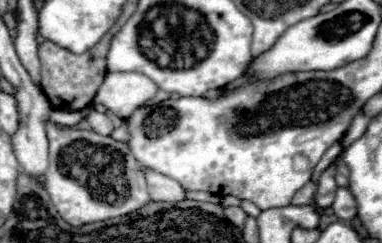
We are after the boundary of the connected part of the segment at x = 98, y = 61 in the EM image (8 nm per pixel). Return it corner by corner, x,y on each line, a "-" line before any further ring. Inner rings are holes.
111,32
107,36
103,36
89,52
77,56
49,40
45,40
39,46
39,58
41,58
41,90
45,92
45,96
49,98
51,106
55,110
65,108
65,110
83,110
85,106
89,106
95,98
95,92
107,72
105,68
105,56
109,50
109,40
111,40

